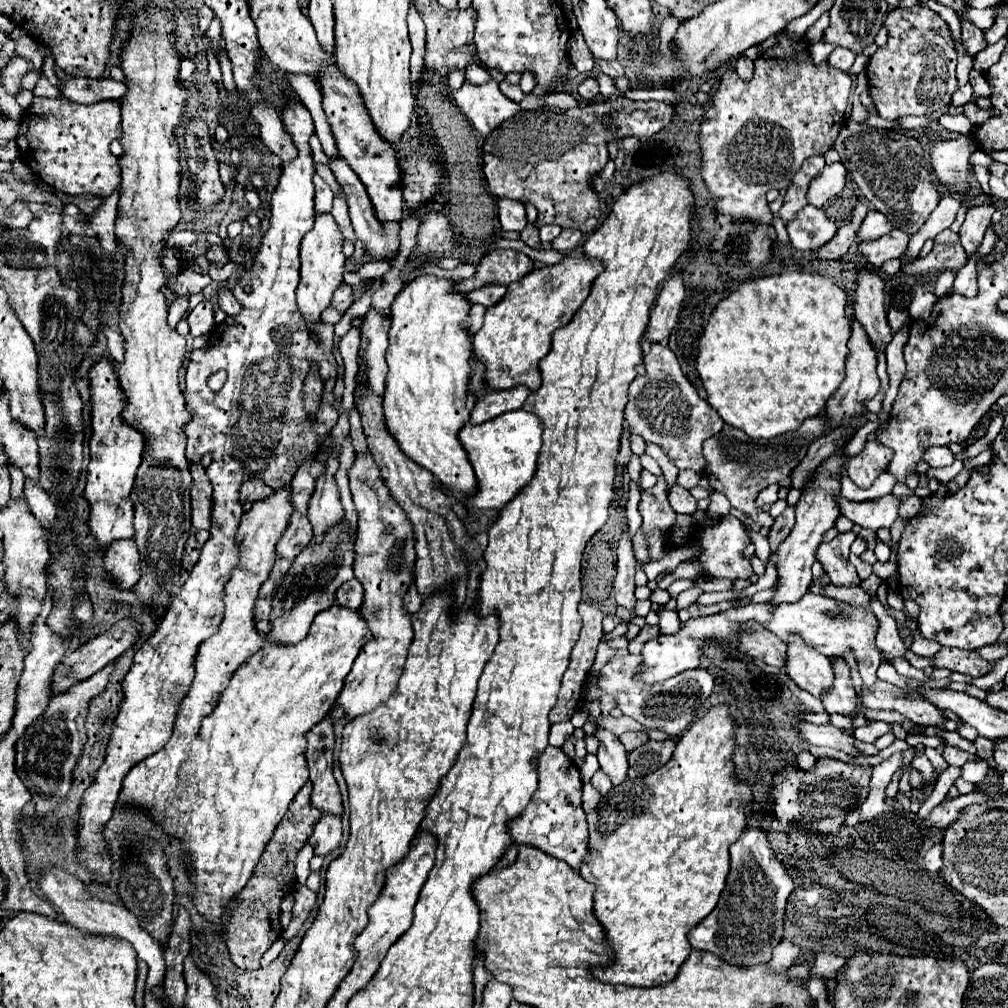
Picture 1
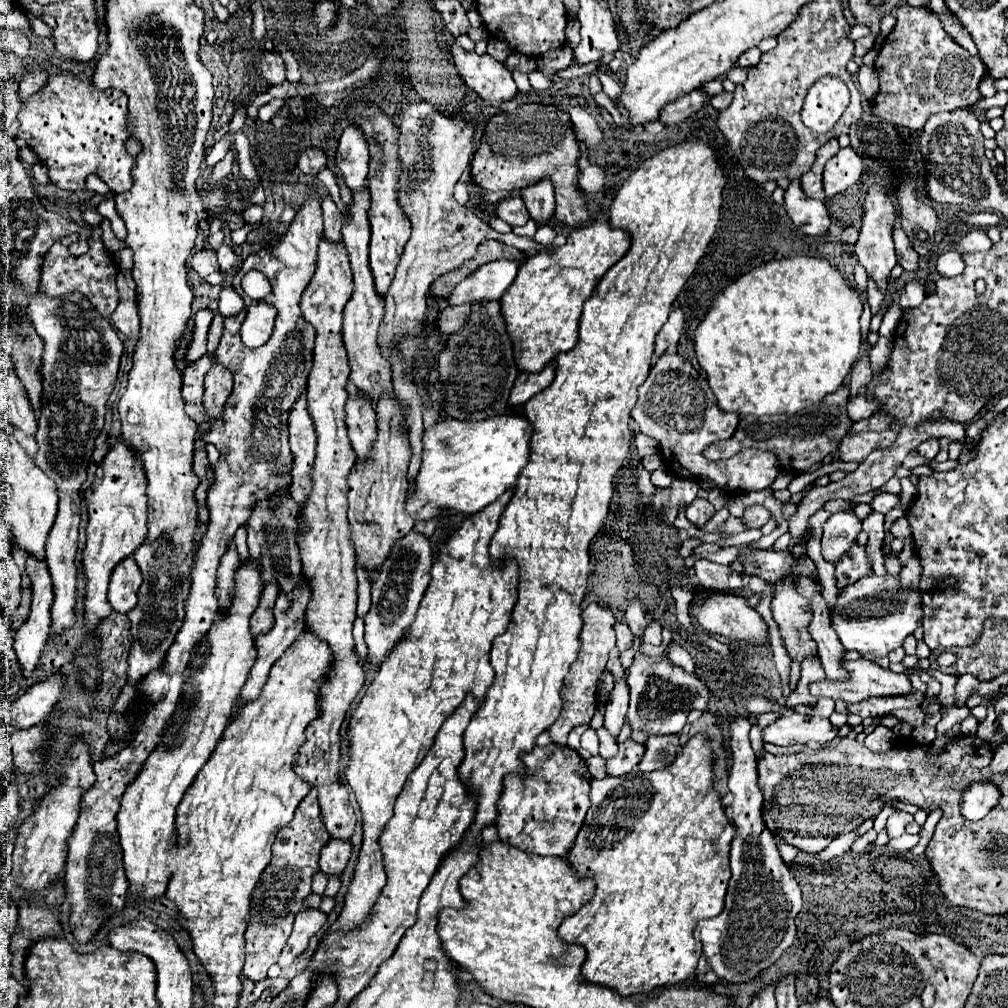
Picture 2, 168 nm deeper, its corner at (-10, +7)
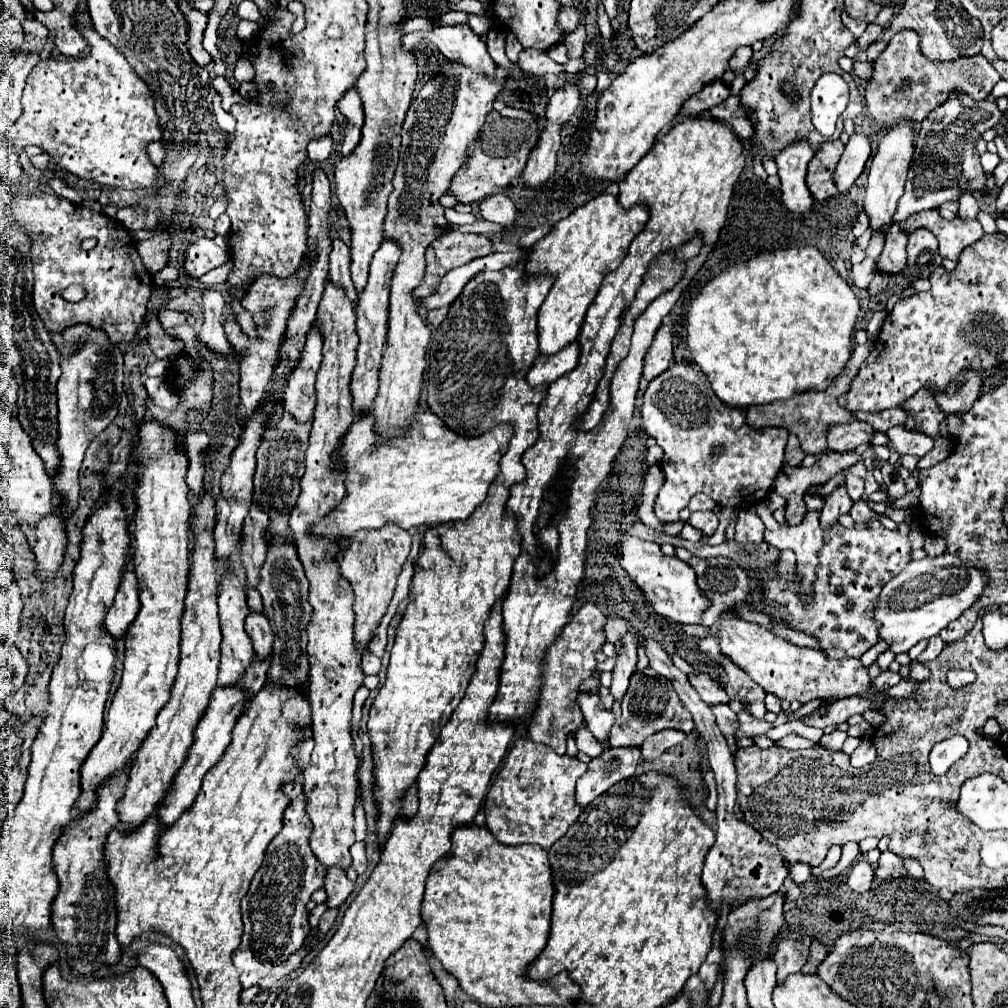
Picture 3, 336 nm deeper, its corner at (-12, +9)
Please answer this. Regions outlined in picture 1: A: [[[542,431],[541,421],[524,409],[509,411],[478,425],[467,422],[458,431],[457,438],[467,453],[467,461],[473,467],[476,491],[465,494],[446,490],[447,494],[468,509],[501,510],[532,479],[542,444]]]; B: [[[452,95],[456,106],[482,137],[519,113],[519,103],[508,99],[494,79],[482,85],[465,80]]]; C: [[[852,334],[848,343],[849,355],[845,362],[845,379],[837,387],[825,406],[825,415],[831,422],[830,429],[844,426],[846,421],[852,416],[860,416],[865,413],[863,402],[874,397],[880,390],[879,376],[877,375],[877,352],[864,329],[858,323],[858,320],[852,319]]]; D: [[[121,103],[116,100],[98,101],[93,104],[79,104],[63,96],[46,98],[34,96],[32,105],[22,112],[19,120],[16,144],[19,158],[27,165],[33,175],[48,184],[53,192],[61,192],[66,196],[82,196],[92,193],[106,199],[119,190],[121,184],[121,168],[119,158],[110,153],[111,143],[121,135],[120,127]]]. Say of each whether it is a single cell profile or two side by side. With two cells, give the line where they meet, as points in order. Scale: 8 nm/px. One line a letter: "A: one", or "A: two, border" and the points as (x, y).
A: one
B: one
C: one
D: one

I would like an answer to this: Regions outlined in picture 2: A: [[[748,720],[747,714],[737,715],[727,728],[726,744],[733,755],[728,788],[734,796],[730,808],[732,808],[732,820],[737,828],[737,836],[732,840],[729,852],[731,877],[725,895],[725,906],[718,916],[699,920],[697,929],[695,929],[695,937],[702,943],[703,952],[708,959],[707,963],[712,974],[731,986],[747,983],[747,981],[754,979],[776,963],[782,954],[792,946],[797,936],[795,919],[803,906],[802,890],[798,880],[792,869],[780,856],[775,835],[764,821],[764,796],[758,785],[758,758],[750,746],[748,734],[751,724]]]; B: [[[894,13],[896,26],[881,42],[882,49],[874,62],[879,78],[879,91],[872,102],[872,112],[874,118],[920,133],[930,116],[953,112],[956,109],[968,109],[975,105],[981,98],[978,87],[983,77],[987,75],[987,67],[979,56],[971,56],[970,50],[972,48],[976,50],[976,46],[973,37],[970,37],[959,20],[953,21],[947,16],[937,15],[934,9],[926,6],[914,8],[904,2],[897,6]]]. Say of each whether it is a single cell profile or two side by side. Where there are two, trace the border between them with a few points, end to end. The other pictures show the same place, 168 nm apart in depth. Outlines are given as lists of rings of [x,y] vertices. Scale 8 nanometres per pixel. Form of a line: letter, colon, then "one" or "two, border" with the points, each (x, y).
A: one
B: two, border (939, 15), (938, 18), (942, 22), (942, 28), (946, 33), (969, 52)

